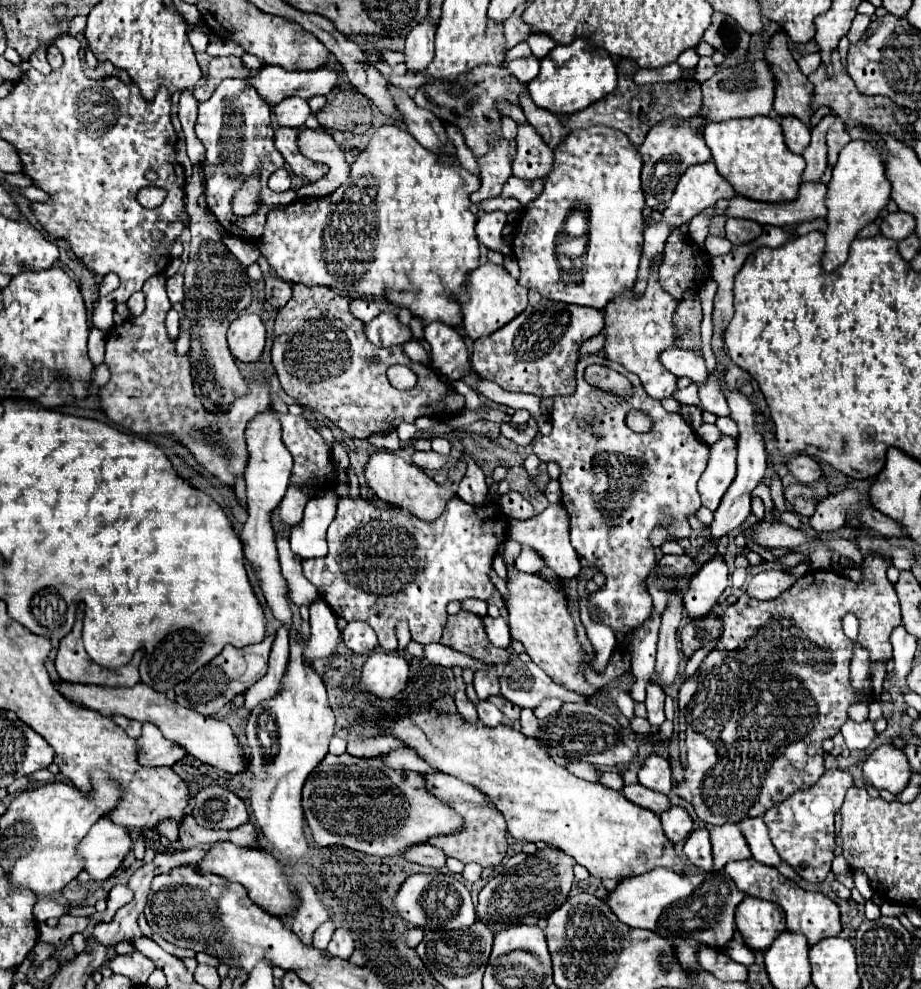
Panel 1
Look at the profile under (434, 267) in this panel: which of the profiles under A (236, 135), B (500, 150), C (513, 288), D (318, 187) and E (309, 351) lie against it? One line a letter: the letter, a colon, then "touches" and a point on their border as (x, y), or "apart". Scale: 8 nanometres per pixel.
A: touches (268, 213)
B: touches (475, 190)
C: touches (466, 293)
D: touches (332, 191)
E: touches (313, 286)

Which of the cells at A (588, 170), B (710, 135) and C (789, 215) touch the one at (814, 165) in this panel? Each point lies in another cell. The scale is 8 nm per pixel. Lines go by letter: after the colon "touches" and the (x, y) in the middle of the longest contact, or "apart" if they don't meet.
A: apart
B: touches (804, 167)
C: touches (810, 181)

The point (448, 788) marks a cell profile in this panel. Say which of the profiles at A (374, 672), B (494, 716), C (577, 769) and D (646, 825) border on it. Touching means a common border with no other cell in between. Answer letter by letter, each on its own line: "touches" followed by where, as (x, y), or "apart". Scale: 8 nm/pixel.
A: apart
B: apart
C: apart
D: touches (466, 782)

